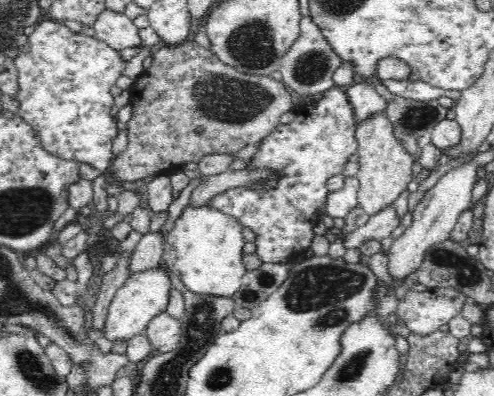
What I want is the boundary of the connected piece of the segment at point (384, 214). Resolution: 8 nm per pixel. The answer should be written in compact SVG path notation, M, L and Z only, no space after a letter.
M386 206L379 214L374 214L364 226L354 228L352 232L346 232L342 236L342 246L346 250L358 248L364 242L391 238L392 232L398 232L402 229L401 219L398 218L394 206Z

